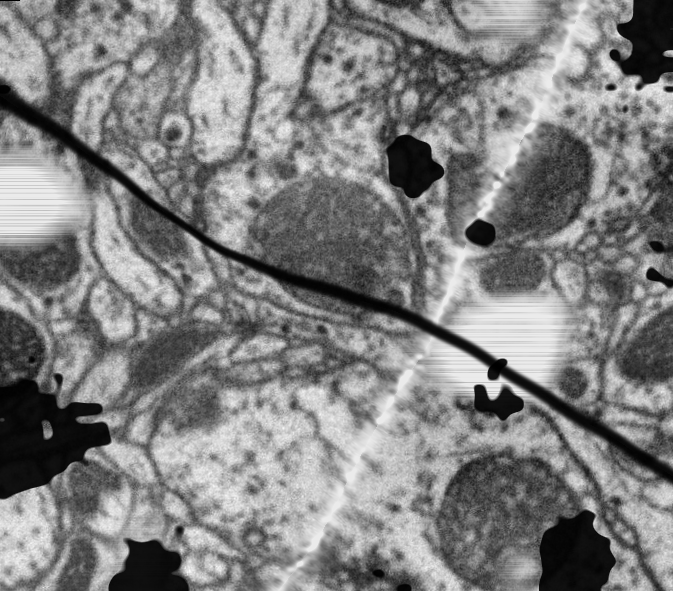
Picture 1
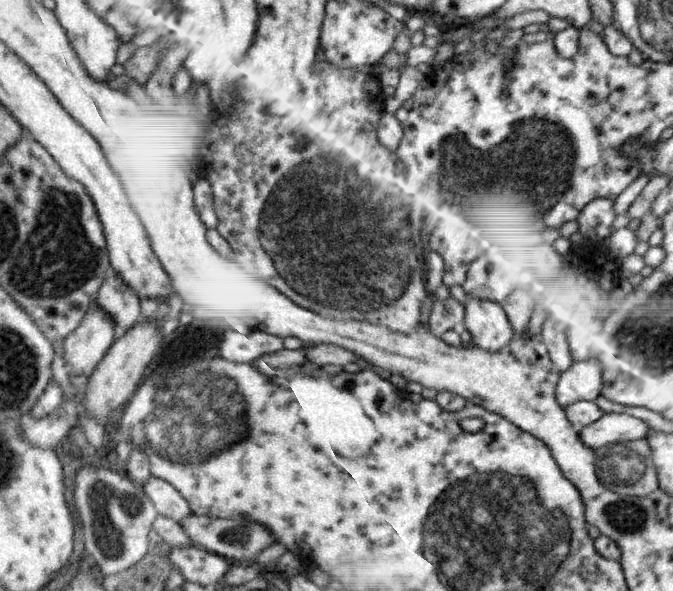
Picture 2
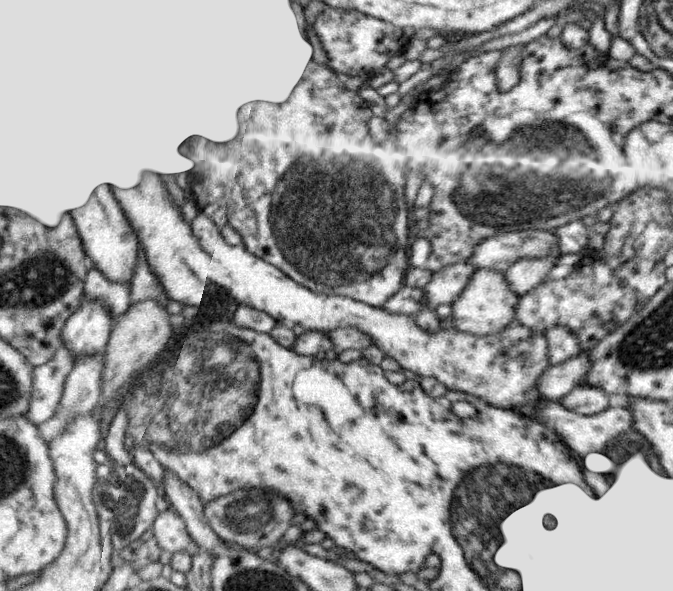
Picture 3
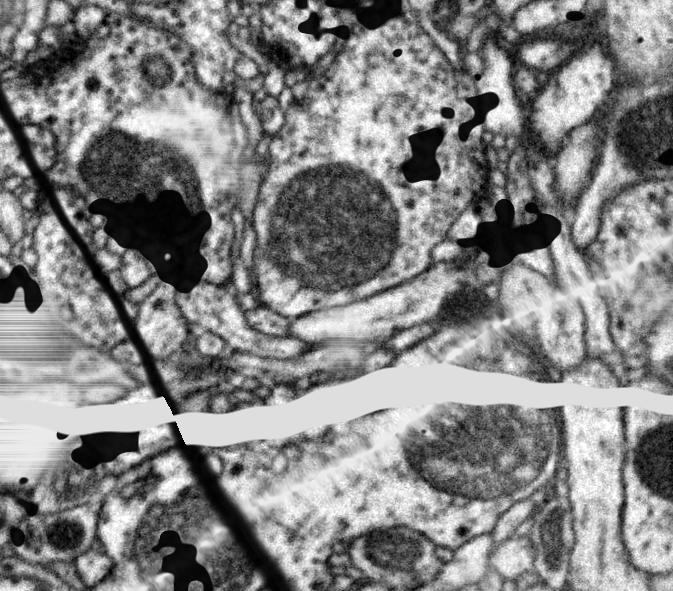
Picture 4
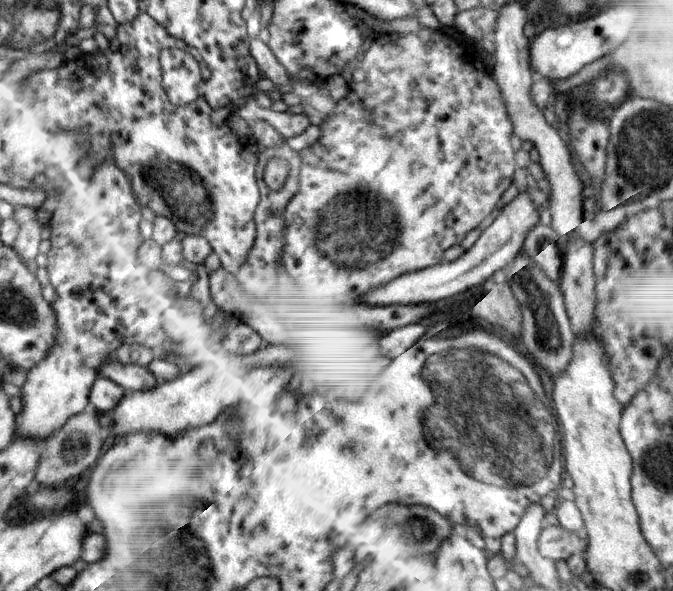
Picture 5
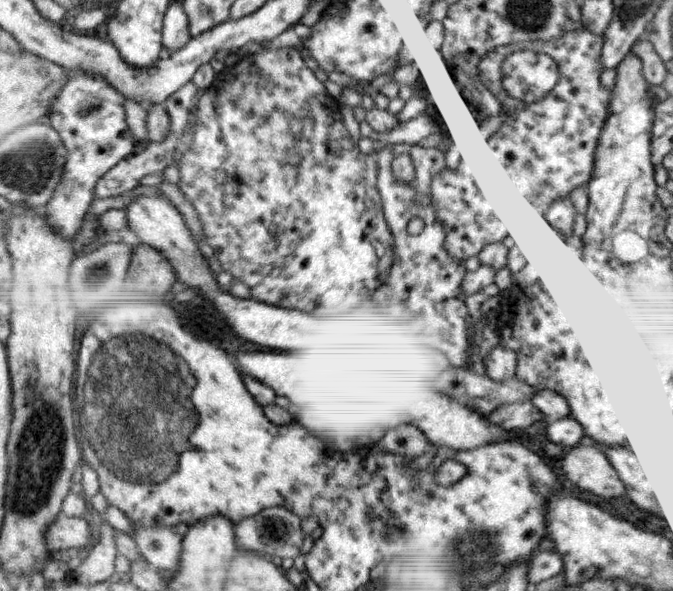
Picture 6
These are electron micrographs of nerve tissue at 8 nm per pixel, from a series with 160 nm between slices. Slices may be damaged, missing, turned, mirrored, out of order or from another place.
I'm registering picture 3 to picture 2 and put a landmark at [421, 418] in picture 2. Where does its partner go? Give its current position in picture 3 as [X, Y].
[408, 400]

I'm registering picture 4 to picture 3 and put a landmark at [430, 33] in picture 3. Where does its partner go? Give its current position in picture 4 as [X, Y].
[231, 14]

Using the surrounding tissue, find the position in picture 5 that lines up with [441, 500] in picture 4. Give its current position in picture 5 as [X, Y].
[459, 482]

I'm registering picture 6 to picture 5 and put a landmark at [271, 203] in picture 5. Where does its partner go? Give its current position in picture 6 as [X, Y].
[412, 215]

